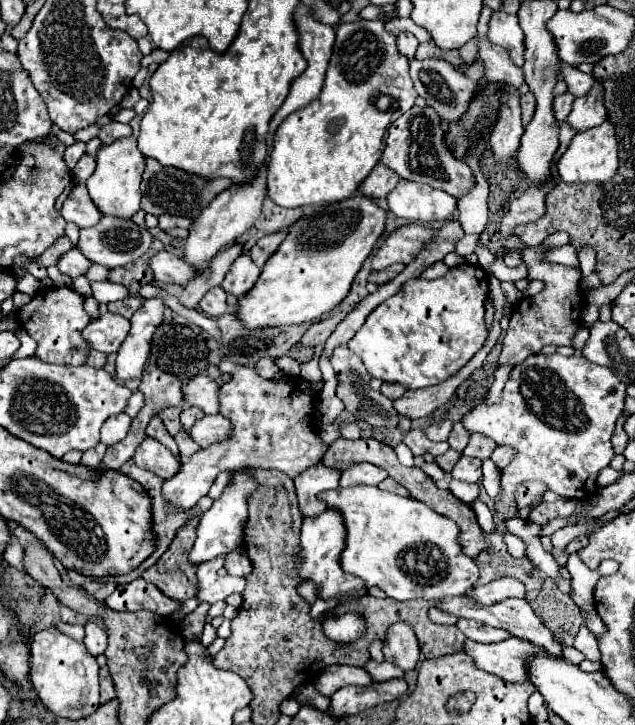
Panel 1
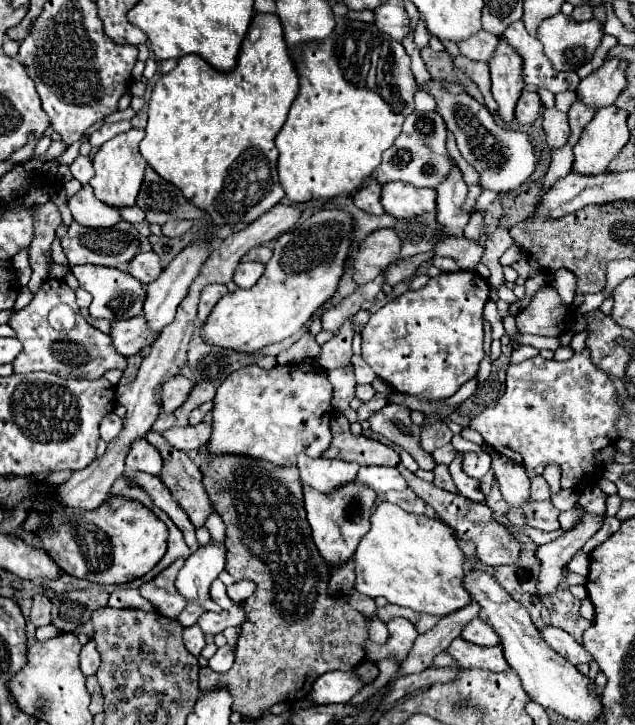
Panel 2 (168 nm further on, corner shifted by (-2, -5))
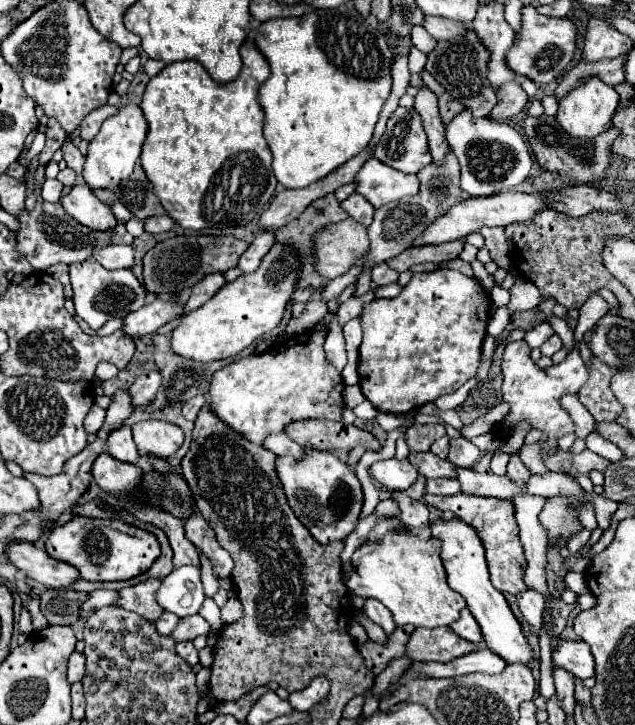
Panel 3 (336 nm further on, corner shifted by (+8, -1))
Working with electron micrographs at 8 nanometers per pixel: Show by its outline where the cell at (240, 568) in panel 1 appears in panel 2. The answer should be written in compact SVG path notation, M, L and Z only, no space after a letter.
M239 579L227 587L227 595L239 603L243 603L243 599L247 599L247 595L251 595L253 591L255 591L255 583L251 579Z

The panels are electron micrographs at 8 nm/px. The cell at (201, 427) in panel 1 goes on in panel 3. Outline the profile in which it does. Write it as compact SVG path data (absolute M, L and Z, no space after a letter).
M141 421L133 425L133 439L141 457L155 455L167 459L183 443L183 431L165 421Z

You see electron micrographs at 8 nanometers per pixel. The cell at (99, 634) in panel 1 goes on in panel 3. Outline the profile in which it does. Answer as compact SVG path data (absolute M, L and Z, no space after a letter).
M75 651L75 653L69 657L67 681L73 685L73 683L81 681L81 679L83 679L83 675L85 675L85 655L81 655L81 653L77 653L77 651Z

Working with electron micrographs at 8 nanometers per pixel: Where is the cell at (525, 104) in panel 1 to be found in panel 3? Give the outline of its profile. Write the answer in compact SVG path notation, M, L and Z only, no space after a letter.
M517 81L503 83L497 89L497 105L493 107L489 117L495 119L495 121L511 119L511 117L519 115L525 109L527 101L529 101L529 97L527 97L527 93L521 89L521 85Z

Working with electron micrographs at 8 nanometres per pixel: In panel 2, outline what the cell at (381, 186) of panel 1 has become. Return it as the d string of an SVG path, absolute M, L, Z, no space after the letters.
M371 183L367 187L361 187L355 197L353 197L353 203L367 211L367 213L373 213L373 215L381 215L385 213L383 211L383 205L381 205L381 185L379 183Z

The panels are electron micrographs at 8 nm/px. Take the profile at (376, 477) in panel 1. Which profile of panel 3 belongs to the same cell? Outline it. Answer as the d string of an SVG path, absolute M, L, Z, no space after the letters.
M387 459L387 461L377 461L371 465L371 475L375 481L379 481L385 489L391 491L403 491L411 487L417 481L417 467L409 463L409 459Z

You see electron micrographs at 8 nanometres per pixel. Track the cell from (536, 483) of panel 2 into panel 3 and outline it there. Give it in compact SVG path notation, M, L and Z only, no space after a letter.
M537 441L537 443L525 443L521 447L521 459L529 467L533 475L545 473L545 463L541 459L541 449L547 449L547 441Z

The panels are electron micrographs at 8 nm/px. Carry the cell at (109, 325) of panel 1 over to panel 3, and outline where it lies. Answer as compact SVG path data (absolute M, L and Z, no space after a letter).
M155 297L151 303L143 305L139 311L135 311L133 315L125 317L123 331L129 337L153 335L165 323L177 319L183 313L183 307L185 307L183 303L177 303L173 299Z

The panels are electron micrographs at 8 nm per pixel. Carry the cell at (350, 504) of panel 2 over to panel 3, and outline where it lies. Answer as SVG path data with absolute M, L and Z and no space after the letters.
M305 449L305 455L301 459L295 459L291 455L277 457L275 471L281 479L293 513L319 543L343 541L355 529L363 505L361 483L355 473L333 453Z

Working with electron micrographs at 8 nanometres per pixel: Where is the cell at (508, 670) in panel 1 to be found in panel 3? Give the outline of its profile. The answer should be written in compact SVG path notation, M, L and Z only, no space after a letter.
M449 627L437 629L415 629L407 643L407 655L413 663L427 663L427 661L451 661L469 651L477 651L479 647L455 635Z

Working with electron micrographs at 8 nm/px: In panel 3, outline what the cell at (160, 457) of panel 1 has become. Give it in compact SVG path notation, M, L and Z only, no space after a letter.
M123 425L115 431L109 433L107 439L107 453L119 461L125 463L137 463L139 455L137 455L137 447L133 443L133 435L131 435L131 427Z

